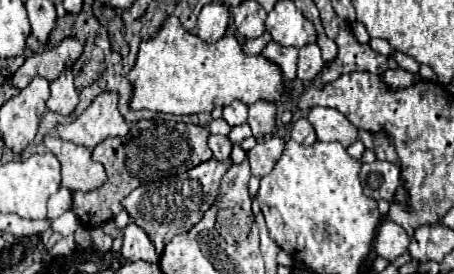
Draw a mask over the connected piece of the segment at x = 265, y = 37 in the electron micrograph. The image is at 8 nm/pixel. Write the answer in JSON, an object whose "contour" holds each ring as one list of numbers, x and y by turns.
{"contour":[[264,31,260,37,256,37,256,39,246,39,246,43,244,43,244,53,262,53,262,49,268,45,272,41,272,37,270,37,270,33,268,31]]}

